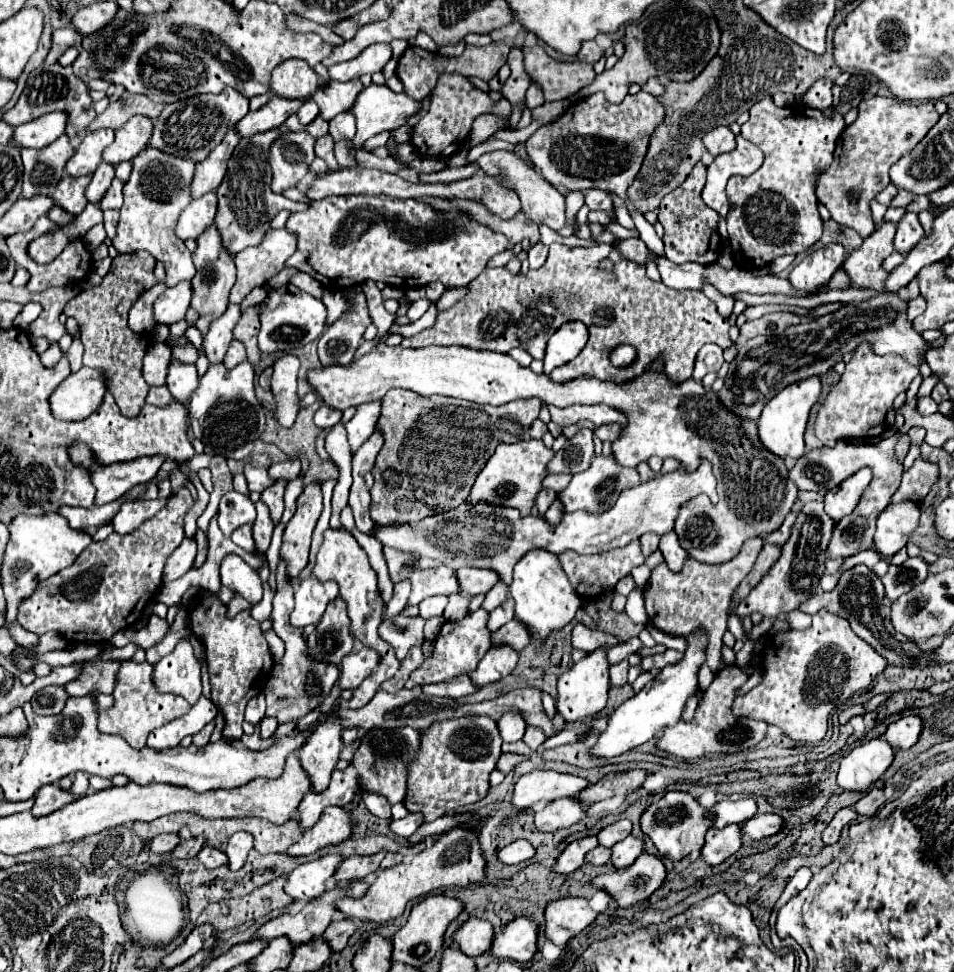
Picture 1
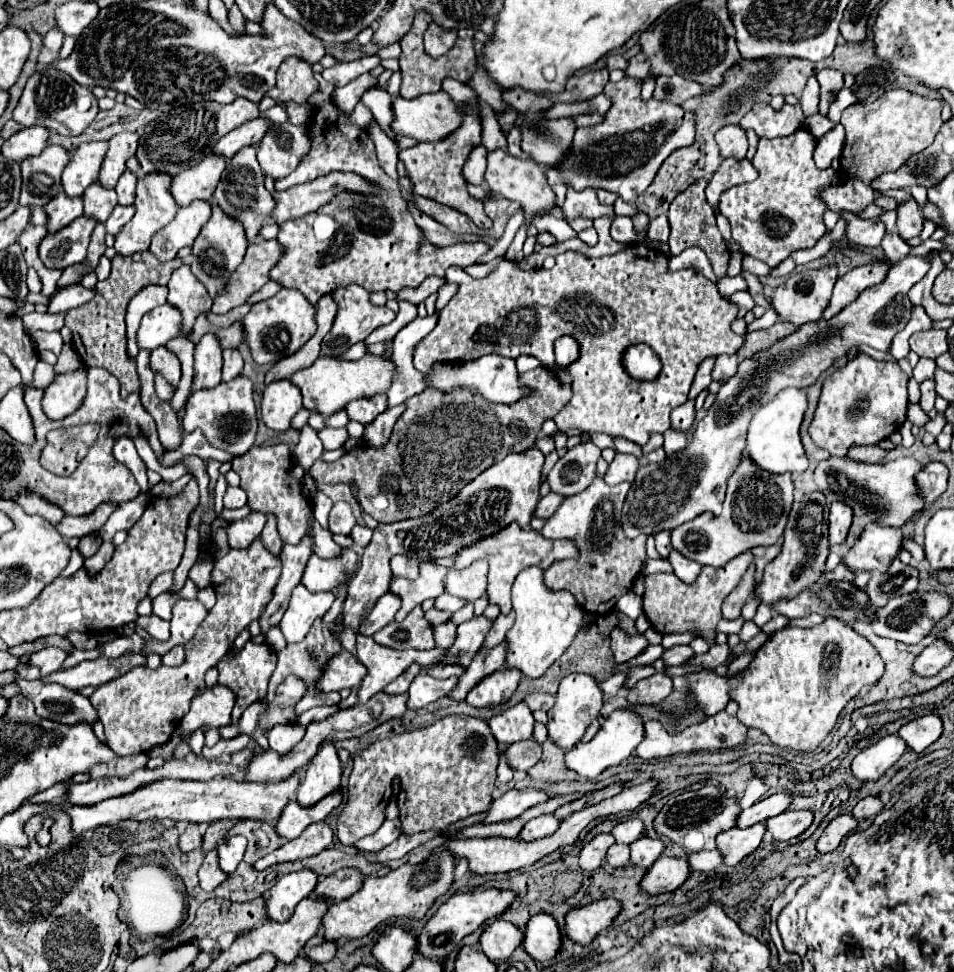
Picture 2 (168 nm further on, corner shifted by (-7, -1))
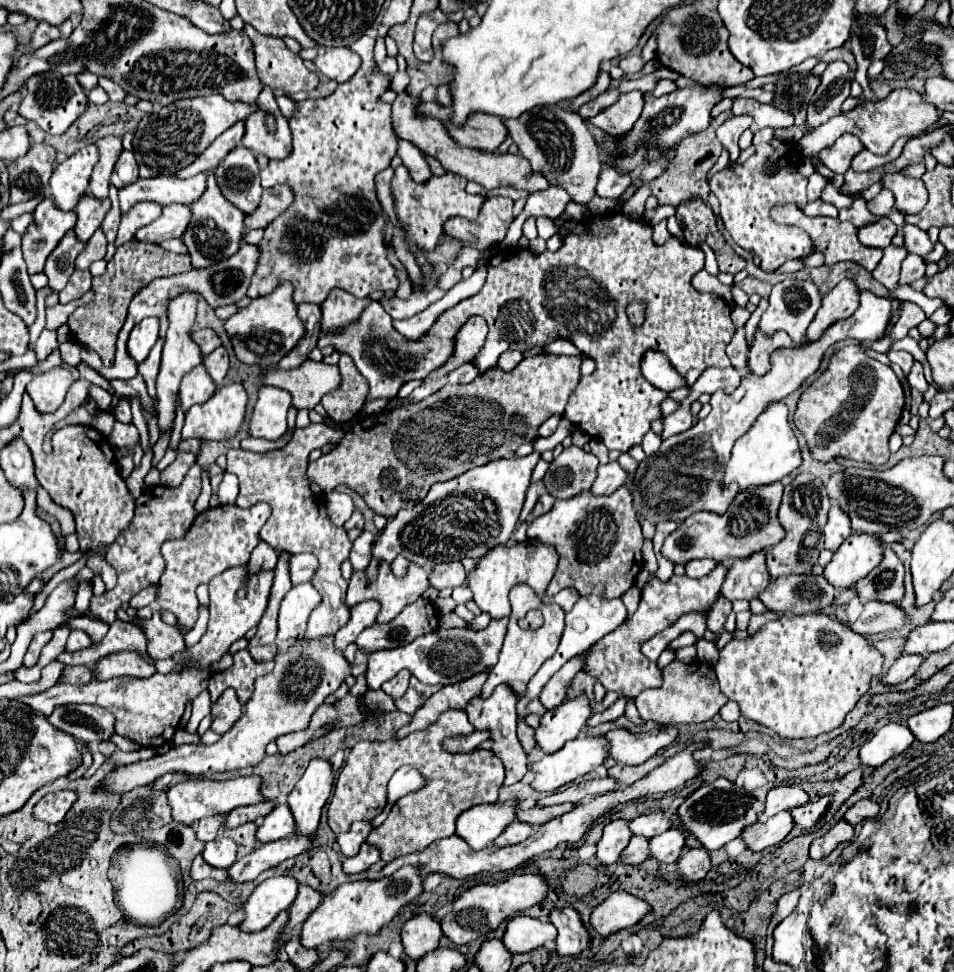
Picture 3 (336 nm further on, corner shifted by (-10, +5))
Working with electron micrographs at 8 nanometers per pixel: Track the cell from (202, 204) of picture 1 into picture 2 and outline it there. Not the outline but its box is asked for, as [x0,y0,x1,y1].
[149,200,211,262]

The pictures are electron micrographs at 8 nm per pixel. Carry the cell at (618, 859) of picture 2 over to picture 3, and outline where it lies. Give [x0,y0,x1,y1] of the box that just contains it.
[620,836,648,864]

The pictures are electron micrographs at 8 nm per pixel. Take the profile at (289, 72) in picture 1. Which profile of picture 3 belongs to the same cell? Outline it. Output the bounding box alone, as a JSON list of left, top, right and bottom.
[244,26,318,94]

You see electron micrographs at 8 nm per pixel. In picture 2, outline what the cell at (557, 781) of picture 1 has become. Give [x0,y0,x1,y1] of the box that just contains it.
[481,788,549,824]

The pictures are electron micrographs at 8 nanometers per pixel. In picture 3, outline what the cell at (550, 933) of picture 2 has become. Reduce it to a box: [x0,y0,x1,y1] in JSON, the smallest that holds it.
[550,908,590,956]

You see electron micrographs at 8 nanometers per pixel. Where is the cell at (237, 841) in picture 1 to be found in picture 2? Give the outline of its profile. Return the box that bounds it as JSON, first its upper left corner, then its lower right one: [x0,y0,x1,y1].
[217,836,247,874]

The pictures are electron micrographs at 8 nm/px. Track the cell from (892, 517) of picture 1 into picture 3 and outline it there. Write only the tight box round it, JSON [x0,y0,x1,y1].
[824,532,886,590]

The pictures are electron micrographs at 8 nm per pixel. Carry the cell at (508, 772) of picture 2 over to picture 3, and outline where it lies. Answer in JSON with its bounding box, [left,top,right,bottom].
[466,684,528,786]

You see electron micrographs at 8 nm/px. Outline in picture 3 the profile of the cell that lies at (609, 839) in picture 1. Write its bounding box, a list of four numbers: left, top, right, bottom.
[628,814,672,838]

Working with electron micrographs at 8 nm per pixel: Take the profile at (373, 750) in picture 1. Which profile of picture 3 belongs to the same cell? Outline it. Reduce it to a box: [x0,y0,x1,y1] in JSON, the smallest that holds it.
[256,802,296,842]

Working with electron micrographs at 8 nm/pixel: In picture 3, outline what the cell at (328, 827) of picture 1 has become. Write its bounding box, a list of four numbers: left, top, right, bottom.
[228,836,314,882]

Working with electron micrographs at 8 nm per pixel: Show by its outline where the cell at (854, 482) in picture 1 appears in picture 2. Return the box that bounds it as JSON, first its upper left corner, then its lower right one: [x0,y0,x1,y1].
[829,502,853,544]

